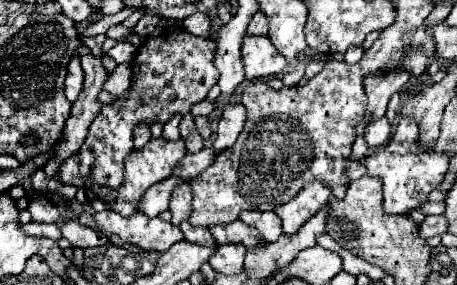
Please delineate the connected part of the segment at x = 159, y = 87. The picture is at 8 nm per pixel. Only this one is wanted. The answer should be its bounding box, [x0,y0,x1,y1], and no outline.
[60,28,218,190]

